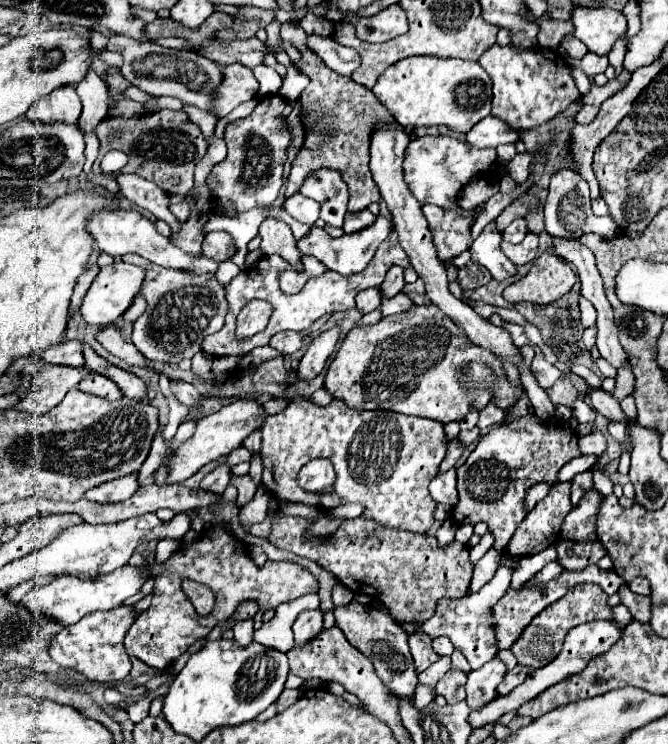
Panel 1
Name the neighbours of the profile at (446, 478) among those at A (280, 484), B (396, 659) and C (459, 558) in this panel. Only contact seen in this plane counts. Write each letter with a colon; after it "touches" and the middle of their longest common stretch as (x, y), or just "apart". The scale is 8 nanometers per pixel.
A: touches (429, 490)
B: apart
C: apart

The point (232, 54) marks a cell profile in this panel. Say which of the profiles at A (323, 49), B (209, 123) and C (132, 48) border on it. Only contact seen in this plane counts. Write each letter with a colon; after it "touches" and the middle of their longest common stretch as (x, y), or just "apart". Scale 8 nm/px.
A: apart
B: apart
C: touches (209, 58)

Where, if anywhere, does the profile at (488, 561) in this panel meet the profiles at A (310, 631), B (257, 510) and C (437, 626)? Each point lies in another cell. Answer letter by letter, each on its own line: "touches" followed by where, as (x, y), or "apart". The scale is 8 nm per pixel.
A: apart
B: apart
C: touches (485, 582)

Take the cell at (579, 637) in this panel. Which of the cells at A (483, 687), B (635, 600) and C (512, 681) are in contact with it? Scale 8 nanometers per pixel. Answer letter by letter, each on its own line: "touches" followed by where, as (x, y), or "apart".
A: touches (485, 704)
B: apart
C: touches (516, 685)

